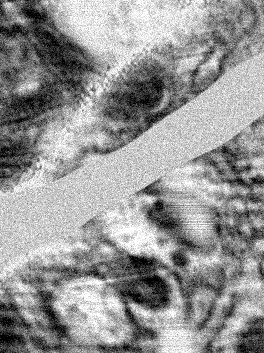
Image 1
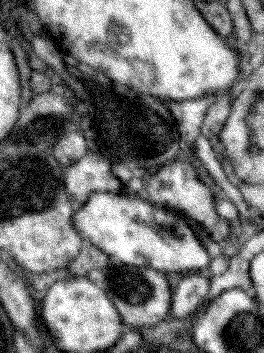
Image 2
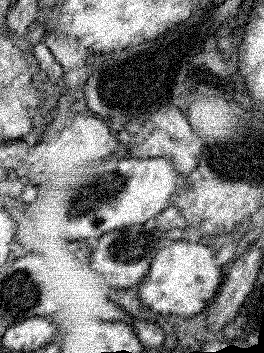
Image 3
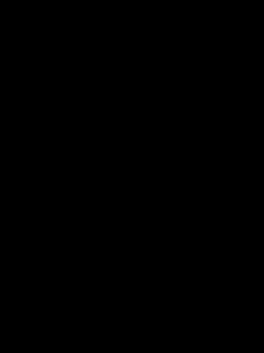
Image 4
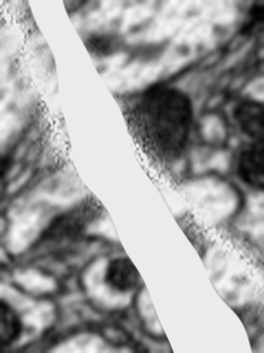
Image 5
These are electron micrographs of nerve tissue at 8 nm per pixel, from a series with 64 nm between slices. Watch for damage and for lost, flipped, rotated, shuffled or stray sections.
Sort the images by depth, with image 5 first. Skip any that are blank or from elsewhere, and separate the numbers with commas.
5, 2, 1, 3

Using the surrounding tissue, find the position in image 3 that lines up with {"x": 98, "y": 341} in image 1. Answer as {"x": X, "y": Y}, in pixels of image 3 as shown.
{"x": 175, "y": 308}

